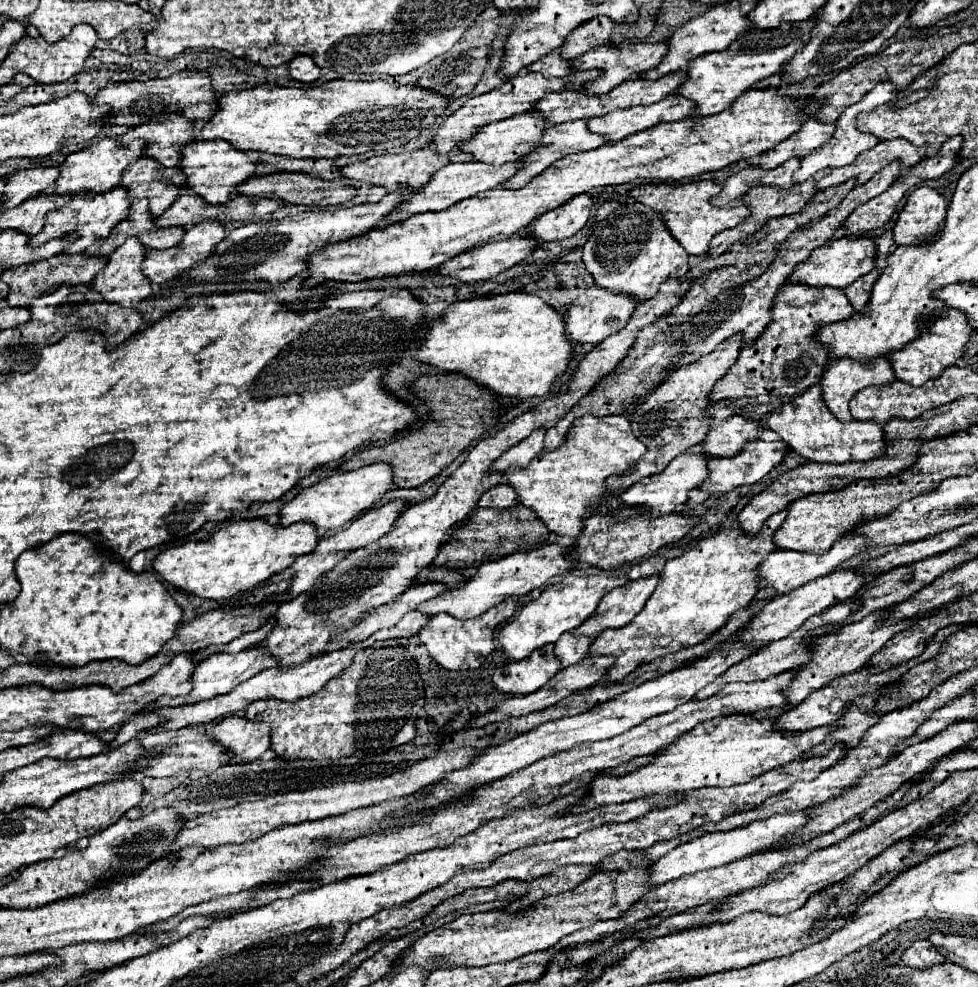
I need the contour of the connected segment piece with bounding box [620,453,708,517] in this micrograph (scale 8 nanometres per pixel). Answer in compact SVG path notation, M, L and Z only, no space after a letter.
M682 453L676 459L672 459L662 473L640 479L632 487L628 487L620 495L620 499L624 505L642 505L650 509L650 513L656 517L666 515L666 513L672 513L676 507L684 505L688 501L688 493L700 487L700 483L704 483L706 477L708 477L708 457L704 453Z

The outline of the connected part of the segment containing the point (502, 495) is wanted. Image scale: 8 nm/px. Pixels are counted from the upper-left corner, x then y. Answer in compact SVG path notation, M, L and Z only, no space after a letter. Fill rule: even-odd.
M510 485L490 487L478 501L478 507L490 507L490 509L512 509L516 505L520 505L518 495Z

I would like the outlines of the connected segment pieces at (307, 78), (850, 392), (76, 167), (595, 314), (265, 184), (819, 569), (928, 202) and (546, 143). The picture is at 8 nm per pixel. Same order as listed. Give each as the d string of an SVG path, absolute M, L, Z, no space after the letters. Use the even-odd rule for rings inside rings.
M296 55L288 63L288 67L290 67L290 77L302 83L312 83L322 75L320 67L316 67L316 63L308 55Z
M880 357L880 359L872 359L870 363L856 363L852 359L840 359L838 363L828 363L828 369L824 371L822 375L822 395L824 395L824 403L828 405L828 409L834 413L836 419L840 419L842 423L848 423L852 421L852 415L850 415L850 399L866 389L866 387L874 387L874 385L888 385L896 381L896 373L892 371L892 363L886 359L886 357Z
M102 139L96 145L90 145L82 151L70 153L64 159L64 163L60 165L60 175L54 183L56 193L60 193L60 195L74 193L76 195L76 193L86 193L86 191L94 191L94 193L110 191L120 185L120 175L124 173L124 169L128 165L132 165L142 153L144 153L144 145L122 147L122 145L118 145L116 139Z
M590 287L586 289L570 307L568 311L568 319L566 319L566 333L568 339L574 343L594 343L598 345L600 341L604 341L606 337L610 337L612 333L618 333L620 329L624 329L624 325L628 323L628 319L632 317L634 309L636 309L636 299L632 299L632 295L620 295L614 291L608 291L604 287Z
M270 173L270 175L260 175L254 179L248 179L246 183L242 183L238 187L238 191L242 195L254 195L254 197L270 197L270 199L284 199L288 203L296 203L296 205L318 205L318 207L326 207L326 205L342 205L348 203L352 197L356 197L356 189L354 187L346 187L346 185L336 185L334 181L326 181L320 179L316 175L310 173Z
M852 533L852 535L844 535L840 541L836 541L834 547L830 547L824 555L812 555L812 553L802 553L802 551L778 549L778 551L772 551L766 557L766 561L756 569L758 571L758 579L764 585L772 587L778 595L784 595L788 591L794 591L796 587L816 579L816 577L832 573L840 563L844 563L852 555L858 555L860 551L866 551L866 547L868 547L868 539L864 539L864 535L860 535L860 533Z
M916 187L894 225L894 241L898 245L912 245L932 239L944 225L946 199L932 187Z
M568 121L560 125L548 125L544 131L542 147L532 151L532 155L526 155L522 161L524 165L518 169L518 173L508 181L502 183L506 189L520 189L524 187L532 177L540 175L546 167L550 167L554 161L580 153L590 151L604 145L604 135L596 135L588 131L588 121Z

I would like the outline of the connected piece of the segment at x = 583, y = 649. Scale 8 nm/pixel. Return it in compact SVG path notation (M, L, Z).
M572 631L564 633L558 641L556 641L556 647L554 647L554 653L556 657L560 657L562 661L562 667L568 667L568 665L574 665L574 663L580 663L586 653L588 653L588 647L590 647L590 641L586 635L574 635Z

